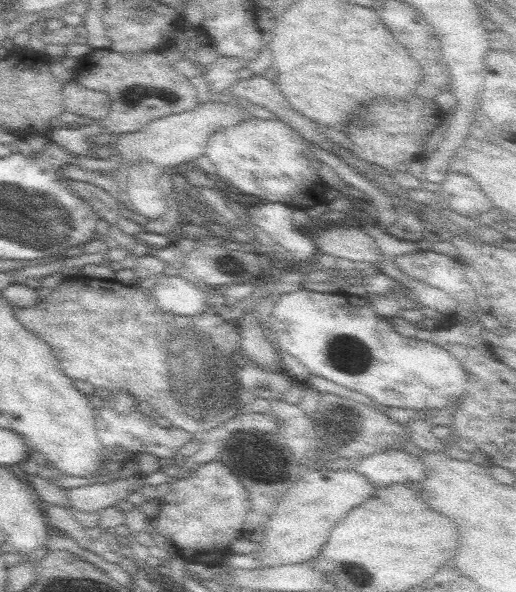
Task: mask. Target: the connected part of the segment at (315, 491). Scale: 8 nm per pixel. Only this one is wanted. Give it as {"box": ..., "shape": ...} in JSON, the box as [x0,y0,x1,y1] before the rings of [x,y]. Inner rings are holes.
{"box":[254,469,374,566],"shape":[[[306,469],[300,479],[290,487],[282,497],[280,507],[266,525],[260,551],[254,550],[255,558],[268,566],[290,566],[288,563],[302,563],[316,559],[322,551],[322,545],[328,541],[334,525],[348,515],[354,507],[370,499],[374,485],[362,473],[354,471],[332,471],[332,469]]]}

